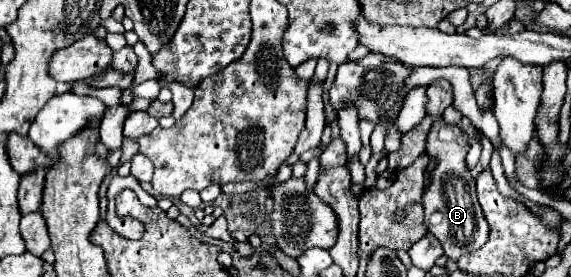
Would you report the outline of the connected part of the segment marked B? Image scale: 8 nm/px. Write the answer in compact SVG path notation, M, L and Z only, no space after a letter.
M435 80L427 88L427 114L433 118L433 126L427 138L427 154L435 160L435 168L429 174L429 182L423 192L423 208L425 208L425 226L429 232L439 238L445 248L445 256L451 260L459 260L459 256L467 252L479 250L489 236L489 228L479 208L477 192L475 192L475 178L471 176L465 156L469 152L469 140L465 132L457 126L449 126L443 120L443 110L451 106L453 90L447 80Z

